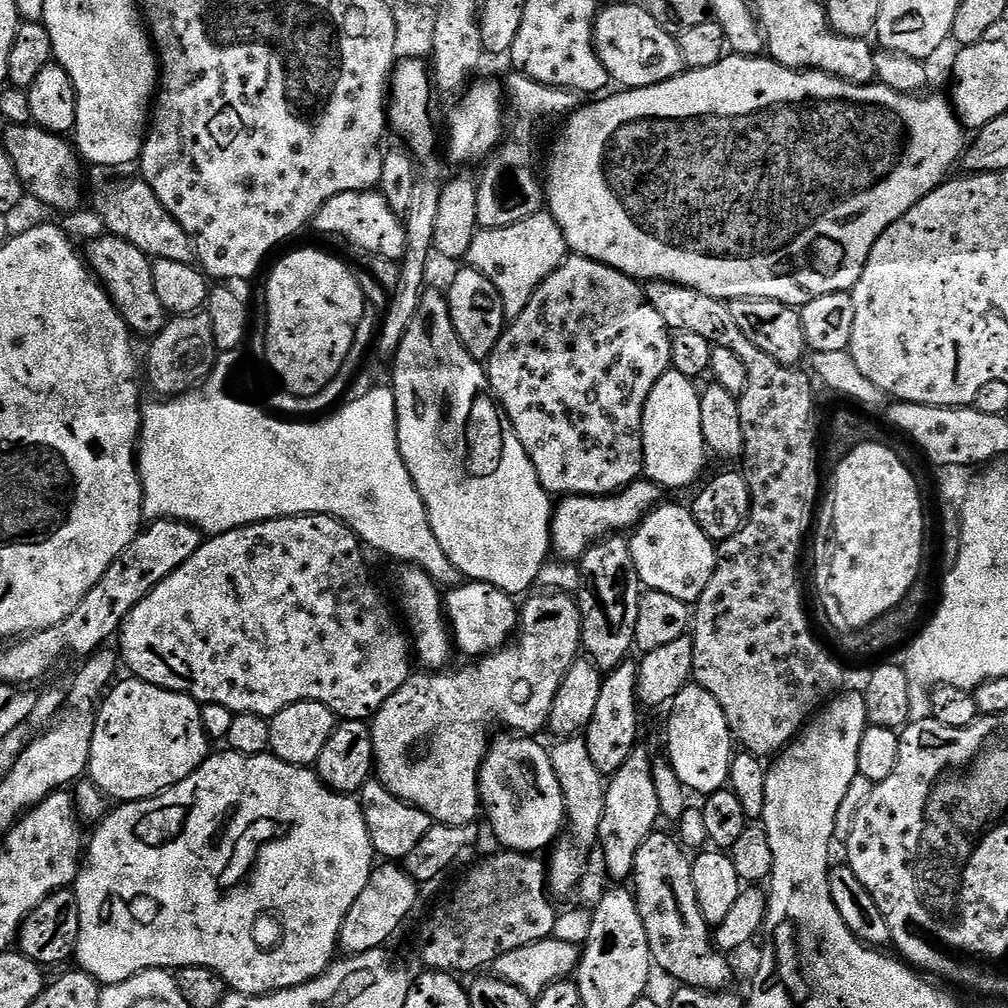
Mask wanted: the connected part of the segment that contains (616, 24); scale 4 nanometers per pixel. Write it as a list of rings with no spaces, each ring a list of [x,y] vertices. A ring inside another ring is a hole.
[[[643,3],[612,4],[596,13],[594,38],[596,53],[606,70],[609,81],[620,83],[621,89],[649,88],[666,82],[685,71],[679,39],[662,27],[648,13]]]

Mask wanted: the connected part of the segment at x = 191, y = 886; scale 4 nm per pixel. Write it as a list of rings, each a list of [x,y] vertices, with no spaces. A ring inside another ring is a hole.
[[[231,750],[223,751],[217,756],[216,753],[209,755],[207,760],[200,763],[200,768],[194,770],[194,774],[173,788],[149,800],[121,803],[95,825],[96,833],[89,844],[87,841],[86,855],[74,885],[80,915],[80,933],[74,960],[80,963],[77,964],[79,971],[90,974],[102,986],[126,982],[140,972],[149,972],[151,968],[175,970],[202,966],[217,972],[231,991],[257,996],[302,986],[321,976],[333,963],[340,943],[342,922],[346,914],[350,914],[350,906],[354,906],[366,882],[370,882],[374,867],[372,843],[359,799],[355,795],[326,787],[311,767],[287,764],[271,754],[243,756]]]

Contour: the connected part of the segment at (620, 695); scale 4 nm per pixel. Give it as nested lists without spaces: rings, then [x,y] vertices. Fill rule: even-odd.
[[[629,658],[623,660],[615,670],[604,676],[602,694],[598,694],[598,706],[594,709],[594,718],[590,718],[582,736],[588,743],[594,766],[598,766],[598,770],[605,778],[617,772],[638,747],[636,735],[640,732],[640,716],[636,713],[636,708],[638,709],[636,687],[639,673],[637,661]]]

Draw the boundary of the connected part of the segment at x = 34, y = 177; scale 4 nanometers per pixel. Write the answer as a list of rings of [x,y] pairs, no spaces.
[[[7,125],[2,143],[14,162],[15,170],[22,180],[25,193],[38,198],[48,208],[60,210],[77,209],[80,192],[76,184],[80,172],[77,151],[65,137],[57,133],[47,132],[36,125]]]

